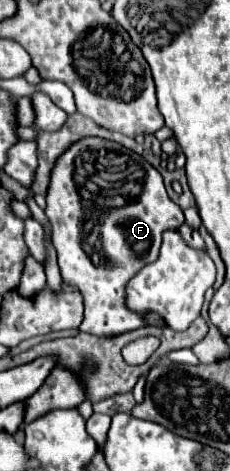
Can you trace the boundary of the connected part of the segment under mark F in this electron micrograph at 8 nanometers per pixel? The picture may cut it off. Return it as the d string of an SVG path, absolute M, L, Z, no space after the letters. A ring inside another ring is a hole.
M85 137L83 141L77 141L57 161L51 175L45 213L51 221L51 241L57 251L61 277L67 285L75 285L83 297L85 313L83 313L79 331L113 337L113 335L133 331L139 327L149 327L149 325L167 327L167 323L158 314L154 312L138 314L129 310L125 304L125 288L129 279L133 279L145 265L153 263L159 257L163 233L169 229L179 229L185 219L181 207L173 203L171 197L167 195L163 179L159 171L153 169L153 165L149 165L143 157L139 157L133 151L127 153L119 143L103 141L99 137ZM91 213L99 215L97 219L99 235L95 239L83 239L81 229L83 229L83 223L91 217Z

